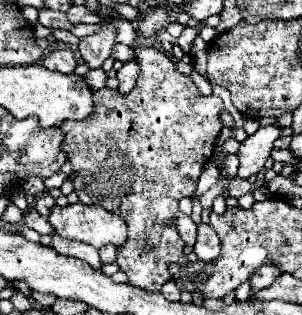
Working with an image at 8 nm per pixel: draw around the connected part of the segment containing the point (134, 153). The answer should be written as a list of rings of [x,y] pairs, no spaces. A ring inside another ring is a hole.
[[[136,47],[134,59],[140,65],[136,87],[128,95],[118,95],[118,91],[102,89],[94,91],[94,109],[82,121],[62,123],[62,133],[66,141],[62,151],[66,151],[68,161],[74,167],[72,183],[74,191],[84,205],[100,205],[106,211],[122,217],[128,225],[128,241],[118,247],[118,265],[128,275],[128,283],[140,287],[142,291],[160,291],[162,285],[174,279],[168,271],[168,263],[180,263],[182,273],[186,271],[188,257],[184,253],[184,241],[176,235],[176,229],[168,225],[168,219],[176,215],[180,197],[192,197],[196,181],[204,165],[212,159],[216,149],[216,137],[222,129],[220,111],[222,99],[200,99],[202,93],[194,85],[190,75],[180,73],[170,57],[154,47]],[[146,245],[152,249],[146,251]]]

